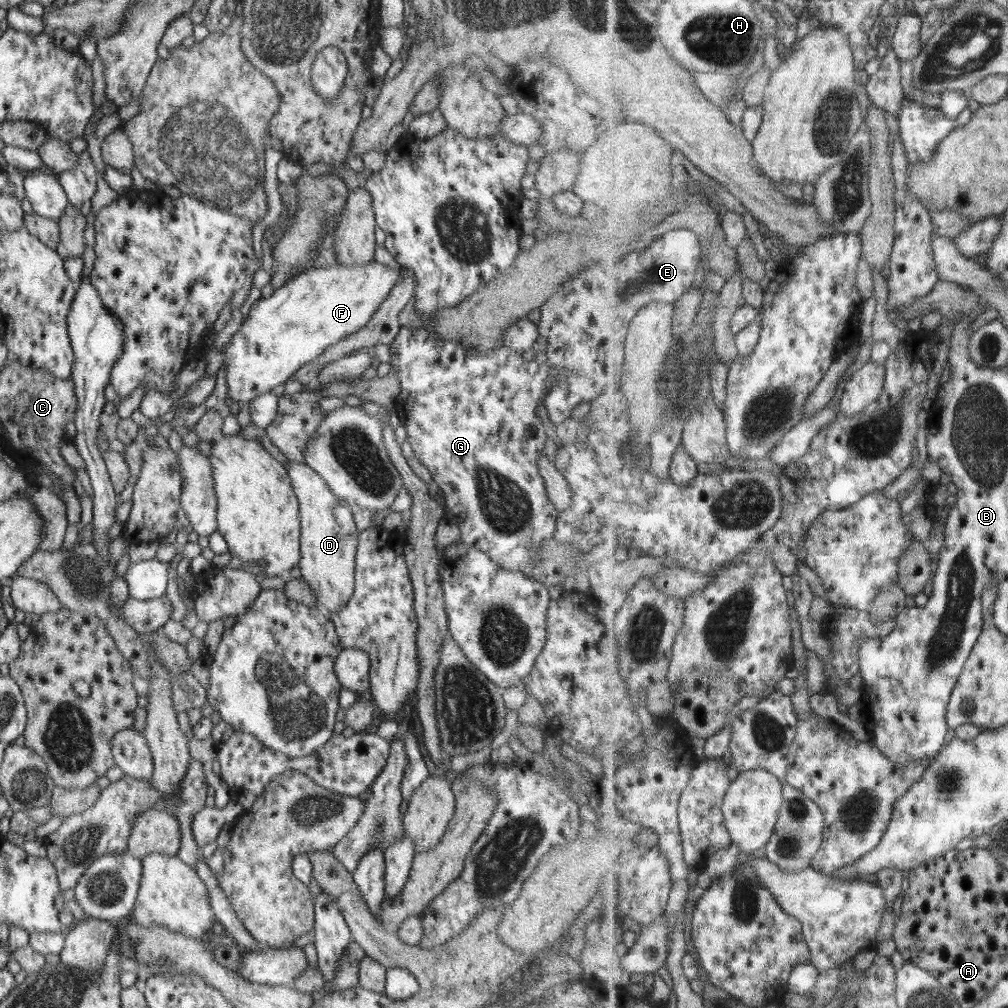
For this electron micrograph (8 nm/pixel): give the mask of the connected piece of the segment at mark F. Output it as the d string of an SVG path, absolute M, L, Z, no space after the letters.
M375 260L360 266L337 263L322 268L312 265L274 289L274 293L268 298L258 299L251 306L248 317L241 322L240 330L232 335L228 348L224 350L227 397L233 408L249 405L258 395L279 391L298 369L318 358L328 346L366 326L372 315L377 315L377 308L403 275L401 268L402 265L388 267Z

